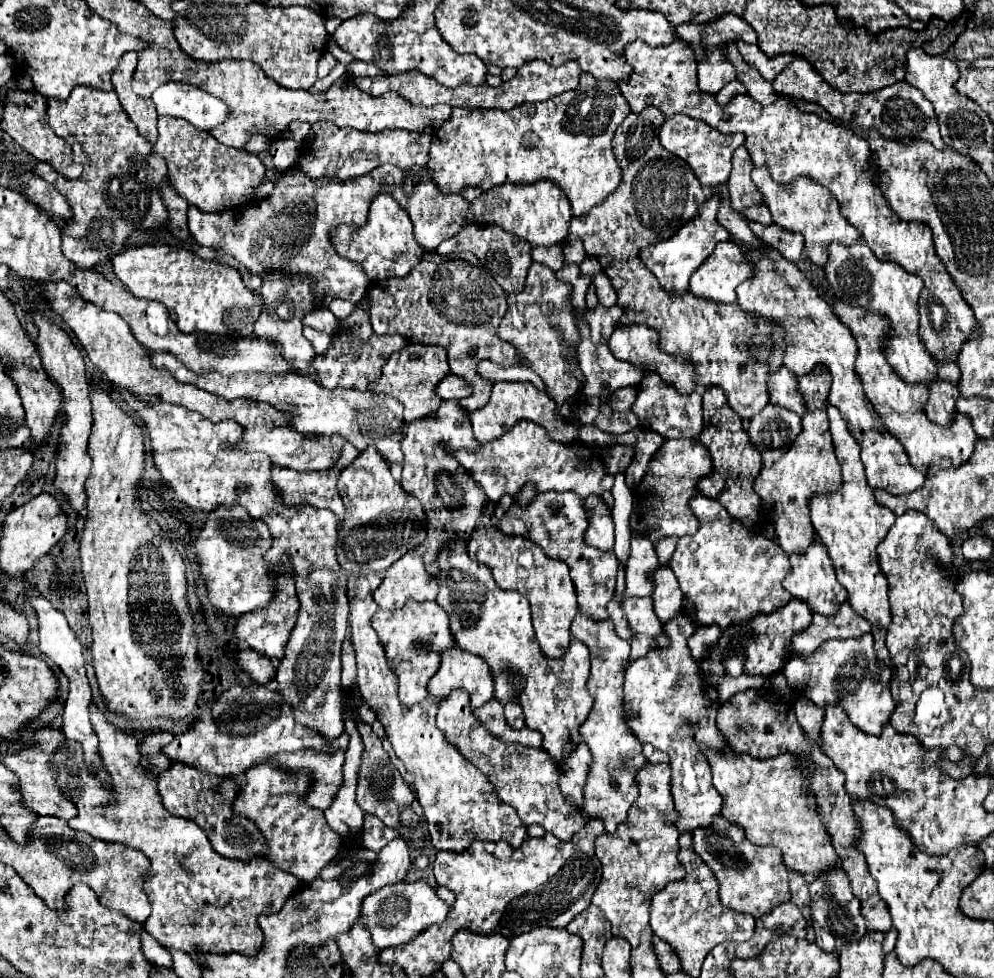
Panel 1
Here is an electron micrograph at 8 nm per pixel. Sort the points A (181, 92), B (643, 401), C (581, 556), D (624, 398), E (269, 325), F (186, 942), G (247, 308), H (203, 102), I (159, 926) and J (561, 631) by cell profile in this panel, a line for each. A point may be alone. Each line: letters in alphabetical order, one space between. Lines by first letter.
A H
B
C
D
E
F I
G
J

